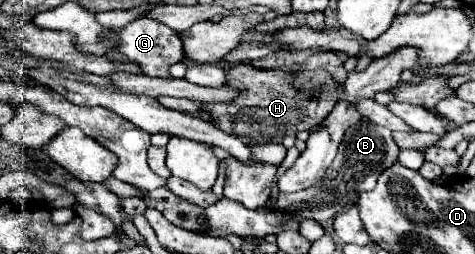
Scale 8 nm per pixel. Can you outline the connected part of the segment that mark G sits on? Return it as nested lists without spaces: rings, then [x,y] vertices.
[[[141,18],[141,20],[135,20],[135,22],[123,26],[123,28],[107,30],[107,34],[111,34],[111,32],[117,36],[115,50],[119,54],[123,54],[129,62],[137,64],[143,70],[143,74],[169,78],[169,68],[183,60],[183,40],[181,40],[181,36],[175,30],[169,30],[169,26],[165,26],[161,22]]]

